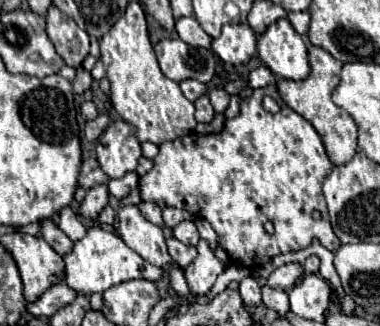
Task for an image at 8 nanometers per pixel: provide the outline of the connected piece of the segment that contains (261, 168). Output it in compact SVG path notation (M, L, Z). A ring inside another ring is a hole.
M276 86L254 90L254 94L242 102L240 114L224 122L222 132L186 134L172 142L160 144L160 152L152 162L154 162L152 170L140 178L142 200L152 200L160 208L164 206L182 208L194 216L208 220L216 230L216 234L220 236L222 248L228 252L230 260L238 266L246 266L250 270L260 268L278 254L308 248L314 240L318 240L332 252L336 252L336 248L340 246L340 240L332 232L326 200L322 194L322 182L334 166L328 160L324 144L314 126L282 102ZM264 96L272 96L278 102L280 110L276 114L270 114L262 108ZM314 210L320 210L322 214L320 220L312 218ZM268 220L276 228L272 236L264 230L264 222Z

